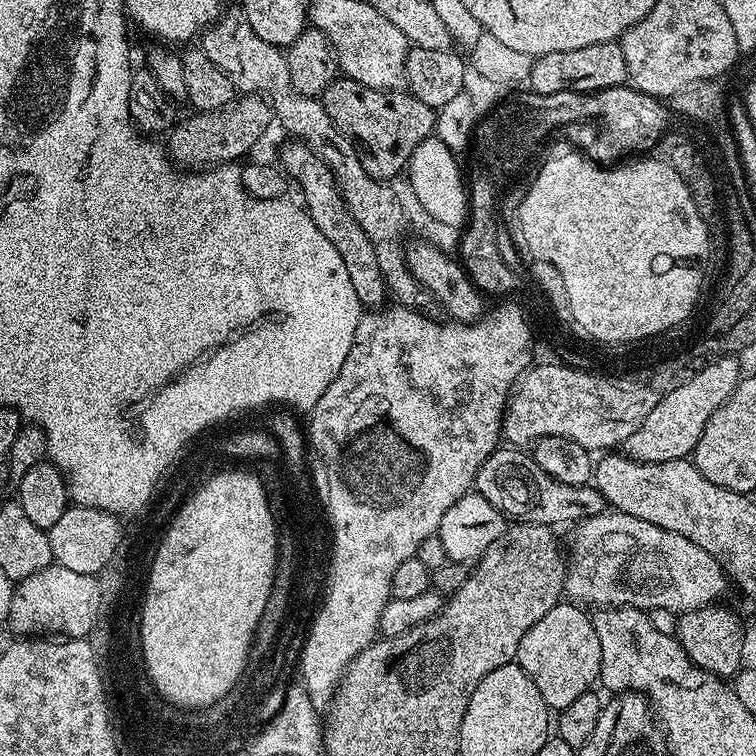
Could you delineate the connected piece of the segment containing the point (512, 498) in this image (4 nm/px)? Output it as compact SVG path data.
M501 446L486 458L486 462L482 462L474 490L486 498L490 506L499 508L509 521L522 524L575 526L606 508L604 495L591 483L570 486L566 482L558 482L558 478L550 478L550 474L546 474L546 470L542 470L527 451L515 446Z

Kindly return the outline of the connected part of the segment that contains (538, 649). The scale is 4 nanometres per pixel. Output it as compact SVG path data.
M572 602L556 604L550 614L538 618L522 638L516 651L515 663L538 686L538 694L549 709L570 706L574 698L586 694L597 683L600 674L600 647L594 634L592 616L583 607Z

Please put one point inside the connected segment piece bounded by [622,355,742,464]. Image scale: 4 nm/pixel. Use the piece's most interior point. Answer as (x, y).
(670, 432)

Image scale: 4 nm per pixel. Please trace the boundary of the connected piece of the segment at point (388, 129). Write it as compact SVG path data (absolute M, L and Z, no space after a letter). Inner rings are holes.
M337 78L333 84L326 86L322 103L326 114L330 114L330 122L338 126L340 133L356 148L358 158L362 162L362 170L370 174L370 178L385 182L395 181L395 176L405 171L412 152L423 140L429 139L436 131L437 109L426 106L426 102L418 102L407 90L374 90L370 86L362 86L362 82L354 82L347 78Z

